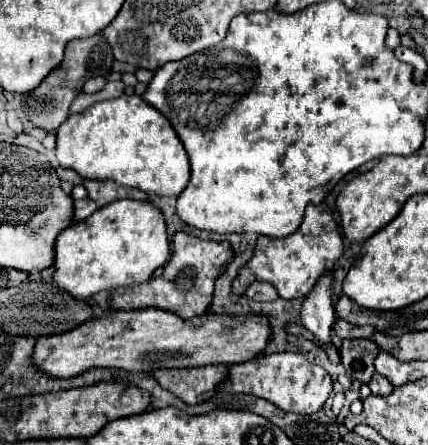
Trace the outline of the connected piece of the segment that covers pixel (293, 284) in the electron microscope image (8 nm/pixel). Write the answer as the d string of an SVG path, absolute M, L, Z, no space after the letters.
M308 205L304 223L294 235L286 239L258 237L252 259L238 271L238 275L232 281L232 291L236 295L244 295L248 285L252 285L254 281L270 281L278 289L282 299L302 299L304 295L310 293L318 275L334 267L340 255L342 255L342 237L332 211L328 207Z

